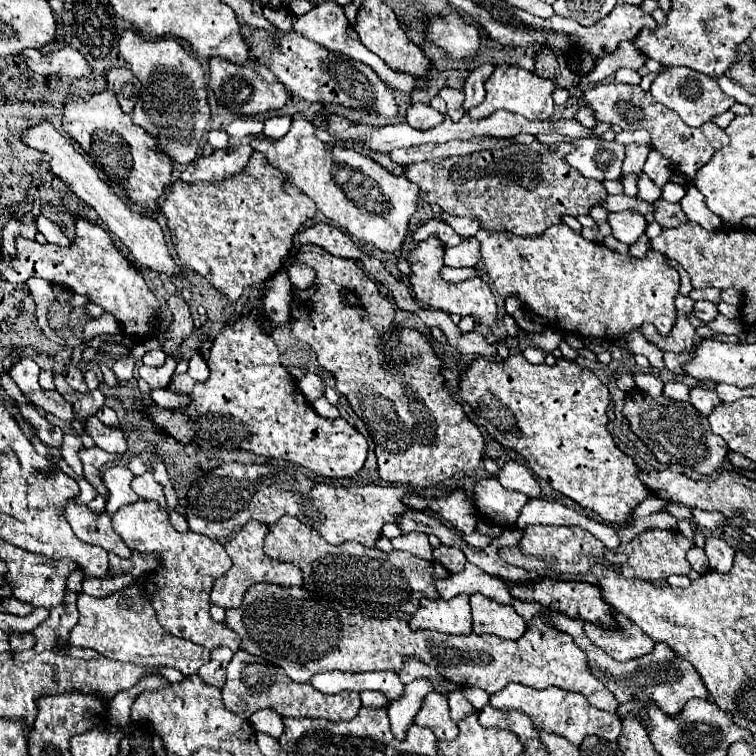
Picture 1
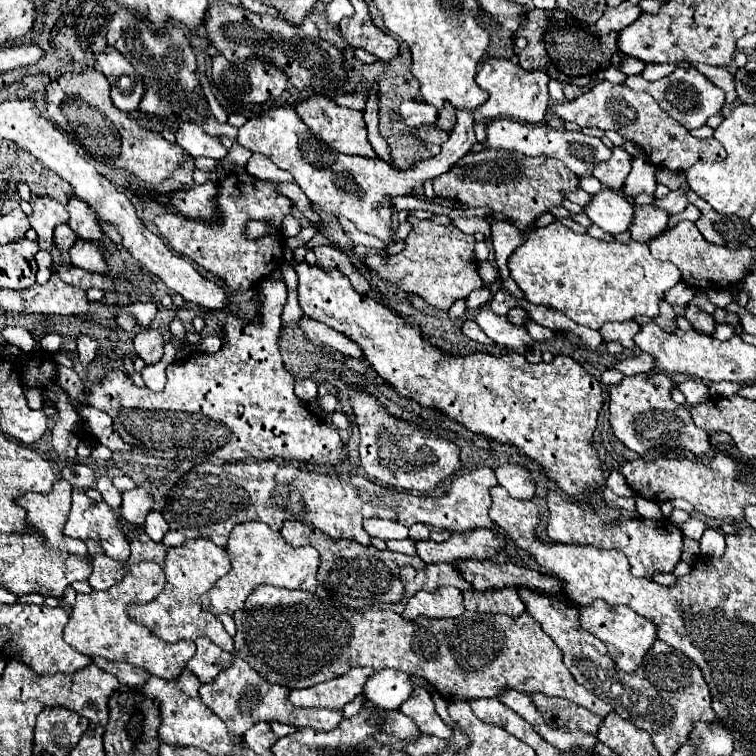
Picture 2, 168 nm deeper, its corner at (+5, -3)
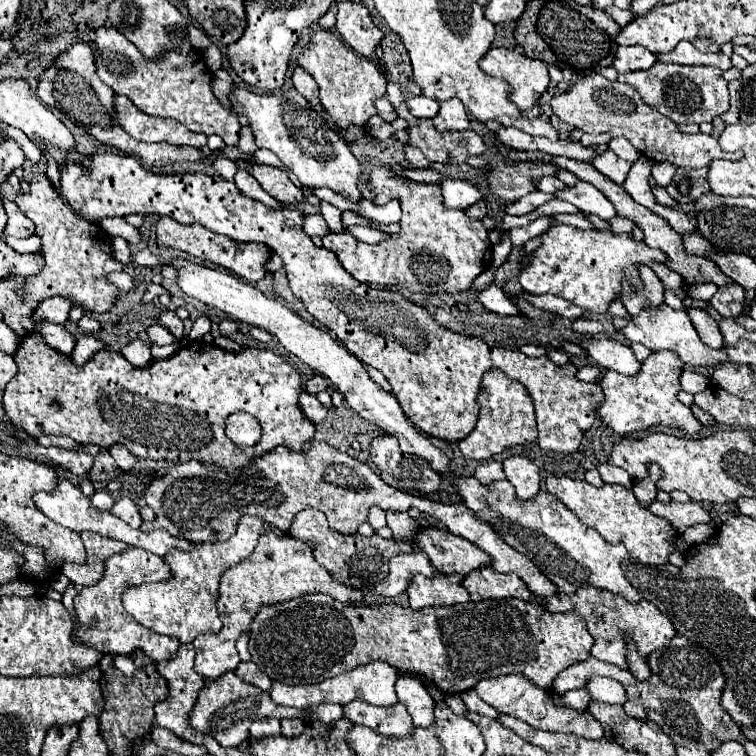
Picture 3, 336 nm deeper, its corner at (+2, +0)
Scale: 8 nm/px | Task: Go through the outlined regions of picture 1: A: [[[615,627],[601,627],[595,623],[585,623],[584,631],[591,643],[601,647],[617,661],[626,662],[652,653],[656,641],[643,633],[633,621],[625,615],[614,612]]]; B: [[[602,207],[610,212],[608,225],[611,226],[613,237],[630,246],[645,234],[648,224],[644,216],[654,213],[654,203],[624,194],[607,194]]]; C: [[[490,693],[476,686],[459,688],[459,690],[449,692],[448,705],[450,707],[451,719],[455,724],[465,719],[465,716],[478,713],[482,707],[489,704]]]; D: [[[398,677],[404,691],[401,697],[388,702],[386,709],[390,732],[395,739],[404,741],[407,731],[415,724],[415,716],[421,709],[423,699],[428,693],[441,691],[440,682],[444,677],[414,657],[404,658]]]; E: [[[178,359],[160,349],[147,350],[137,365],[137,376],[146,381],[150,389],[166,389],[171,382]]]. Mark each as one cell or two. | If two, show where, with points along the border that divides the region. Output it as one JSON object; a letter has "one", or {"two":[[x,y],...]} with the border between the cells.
{"A":"one","B":{"two":[[610,212],[635,210],[644,215]]},"C":{"two":[[462,688],[462,694],[466,700],[477,710]]},"D":{"two":[[403,685],[415,678],[425,677],[437,690]]},"E":{"two":[[167,355],[164,363],[160,366],[154,367],[140,364]]}}

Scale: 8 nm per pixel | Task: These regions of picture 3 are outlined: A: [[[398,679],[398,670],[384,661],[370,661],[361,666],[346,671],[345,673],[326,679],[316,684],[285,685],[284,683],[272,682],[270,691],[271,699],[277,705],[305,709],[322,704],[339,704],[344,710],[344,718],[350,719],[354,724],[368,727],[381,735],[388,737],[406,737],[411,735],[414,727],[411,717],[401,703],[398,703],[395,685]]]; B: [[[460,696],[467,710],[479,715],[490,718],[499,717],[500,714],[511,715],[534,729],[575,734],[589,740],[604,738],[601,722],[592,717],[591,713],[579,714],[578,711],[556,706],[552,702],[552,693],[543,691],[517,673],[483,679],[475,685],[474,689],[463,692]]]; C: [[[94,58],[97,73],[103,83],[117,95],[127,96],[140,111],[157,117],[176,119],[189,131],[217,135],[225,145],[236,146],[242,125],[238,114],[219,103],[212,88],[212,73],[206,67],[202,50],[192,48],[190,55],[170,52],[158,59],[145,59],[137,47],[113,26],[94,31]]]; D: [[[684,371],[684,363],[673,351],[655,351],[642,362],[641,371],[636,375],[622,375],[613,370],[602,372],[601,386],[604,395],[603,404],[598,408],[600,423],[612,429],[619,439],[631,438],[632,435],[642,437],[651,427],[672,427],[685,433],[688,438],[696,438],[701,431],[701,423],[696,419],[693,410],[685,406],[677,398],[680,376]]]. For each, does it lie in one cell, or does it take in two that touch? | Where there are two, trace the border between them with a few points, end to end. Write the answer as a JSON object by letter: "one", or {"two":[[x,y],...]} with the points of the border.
{"A":{"two":[[397,703],[378,705],[357,698],[342,706]]},"B":{"two":[[474,689],[485,702],[500,713]]},"C":"one","D":"one"}

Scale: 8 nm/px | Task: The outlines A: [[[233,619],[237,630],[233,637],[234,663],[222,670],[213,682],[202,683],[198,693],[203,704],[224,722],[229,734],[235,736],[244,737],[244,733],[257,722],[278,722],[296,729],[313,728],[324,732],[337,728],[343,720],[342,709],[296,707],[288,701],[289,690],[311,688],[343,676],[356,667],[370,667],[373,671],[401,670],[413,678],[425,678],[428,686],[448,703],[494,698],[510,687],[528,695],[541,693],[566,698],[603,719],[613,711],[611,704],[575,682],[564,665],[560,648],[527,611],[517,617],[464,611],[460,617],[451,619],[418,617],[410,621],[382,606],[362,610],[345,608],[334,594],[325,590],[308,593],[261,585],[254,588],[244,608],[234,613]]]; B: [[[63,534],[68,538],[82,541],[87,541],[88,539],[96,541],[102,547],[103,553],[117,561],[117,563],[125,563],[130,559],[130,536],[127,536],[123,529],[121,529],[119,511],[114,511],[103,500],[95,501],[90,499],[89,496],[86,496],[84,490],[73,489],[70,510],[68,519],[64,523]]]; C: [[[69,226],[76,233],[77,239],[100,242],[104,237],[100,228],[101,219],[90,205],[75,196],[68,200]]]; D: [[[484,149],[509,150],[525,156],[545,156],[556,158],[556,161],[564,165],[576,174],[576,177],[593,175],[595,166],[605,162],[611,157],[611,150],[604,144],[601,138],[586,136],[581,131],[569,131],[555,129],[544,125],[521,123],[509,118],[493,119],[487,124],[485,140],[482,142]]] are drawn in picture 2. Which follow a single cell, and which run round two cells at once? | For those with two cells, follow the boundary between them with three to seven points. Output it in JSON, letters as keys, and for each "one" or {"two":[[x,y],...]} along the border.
{"A":{"two":[[235,655],[241,657],[264,678],[289,689]]},"B":"one","C":"one","D":"one"}

